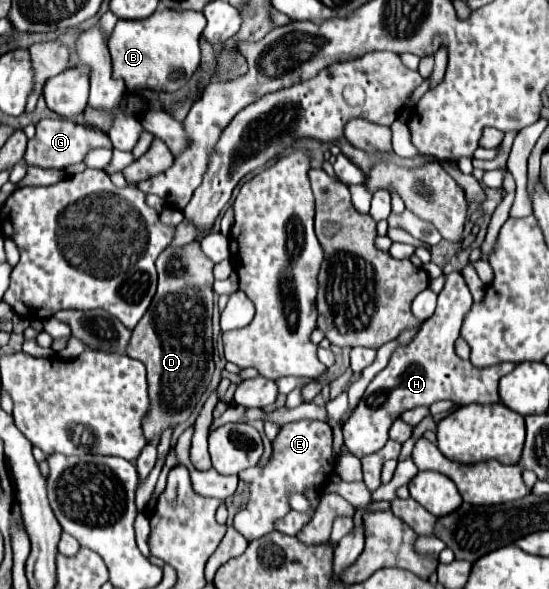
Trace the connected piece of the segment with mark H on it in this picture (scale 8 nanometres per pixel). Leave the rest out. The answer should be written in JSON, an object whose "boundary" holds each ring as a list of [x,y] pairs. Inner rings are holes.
{"boundary":[[[449,273],[443,291],[439,293],[437,311],[429,317],[419,333],[407,343],[399,345],[387,367],[373,377],[367,385],[361,401],[351,411],[349,419],[343,425],[345,447],[357,455],[365,457],[379,451],[389,439],[389,427],[393,421],[415,407],[429,407],[437,401],[451,401],[457,407],[469,403],[499,403],[497,385],[499,379],[515,369],[515,363],[499,363],[493,367],[477,369],[469,361],[463,361],[455,353],[455,341],[459,337],[459,329],[463,323],[463,315],[469,311],[473,299],[461,277],[461,273]]]}

